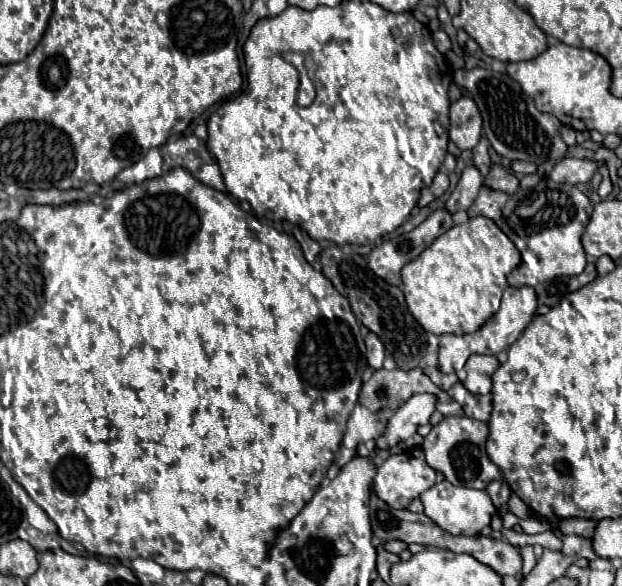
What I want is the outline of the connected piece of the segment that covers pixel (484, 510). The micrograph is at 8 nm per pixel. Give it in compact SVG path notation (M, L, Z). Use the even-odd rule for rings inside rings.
M446 479L442 483L436 483L432 489L424 491L420 495L422 505L424 505L424 513L444 531L452 533L452 535L478 535L484 527L490 525L492 517L496 515L496 507L492 505L490 497L486 495L486 491L478 491L478 489L468 489L468 487L456 487L452 483L448 483Z

